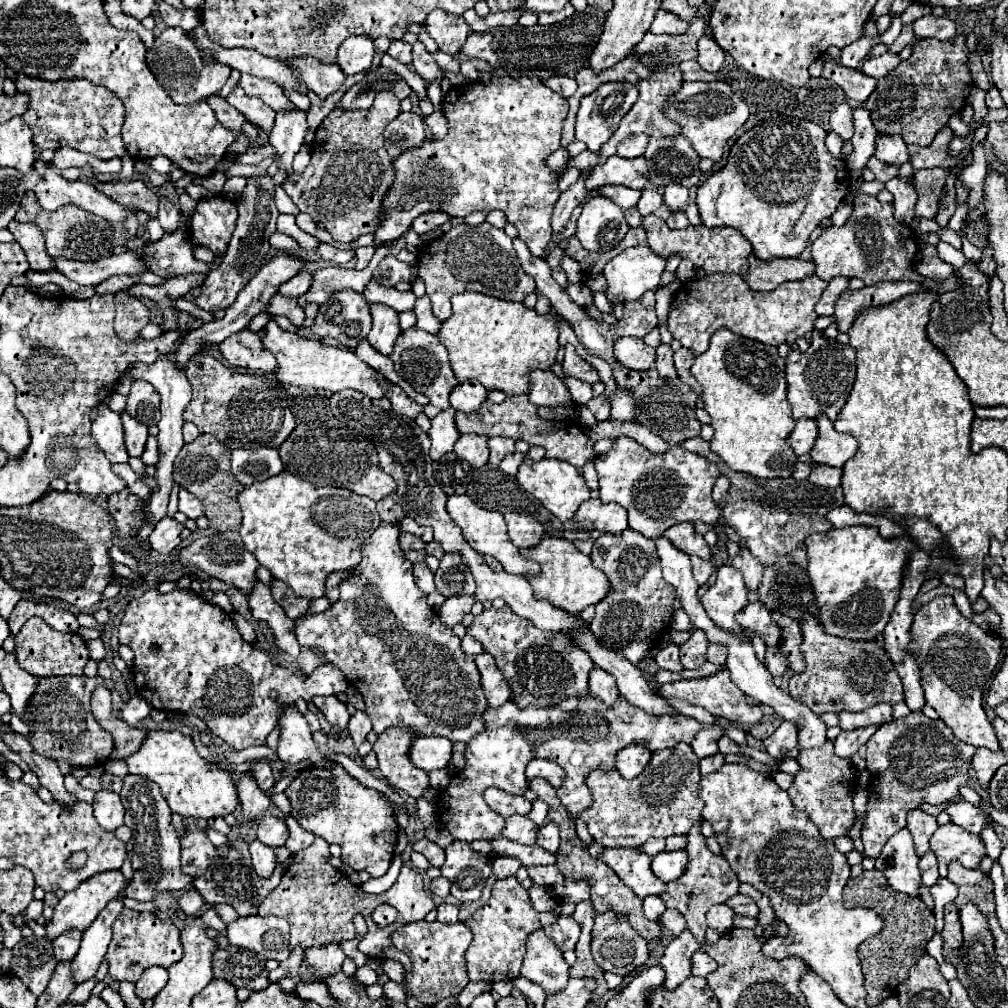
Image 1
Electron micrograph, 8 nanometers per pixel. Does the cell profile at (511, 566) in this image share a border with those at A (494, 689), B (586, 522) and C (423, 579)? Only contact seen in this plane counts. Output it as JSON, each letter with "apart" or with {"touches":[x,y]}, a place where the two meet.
{"A":"apart","B":"apart","C":"apart"}

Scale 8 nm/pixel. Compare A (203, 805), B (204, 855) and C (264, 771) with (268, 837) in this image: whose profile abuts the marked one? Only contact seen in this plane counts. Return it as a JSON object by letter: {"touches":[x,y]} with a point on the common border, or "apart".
{"A":"apart","B":"apart","C":"apart"}

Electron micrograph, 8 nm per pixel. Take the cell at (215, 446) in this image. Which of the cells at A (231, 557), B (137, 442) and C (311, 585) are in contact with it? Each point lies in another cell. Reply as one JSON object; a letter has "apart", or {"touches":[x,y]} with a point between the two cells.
{"A":{"touches":[228,529]},"B":"apart","C":{"touches":[240,508]}}

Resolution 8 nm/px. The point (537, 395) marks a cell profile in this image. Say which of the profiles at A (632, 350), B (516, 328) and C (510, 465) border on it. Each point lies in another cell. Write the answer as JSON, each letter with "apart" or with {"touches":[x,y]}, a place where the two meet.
{"A":"apart","B":{"touches":[530,375]},"C":"apart"}

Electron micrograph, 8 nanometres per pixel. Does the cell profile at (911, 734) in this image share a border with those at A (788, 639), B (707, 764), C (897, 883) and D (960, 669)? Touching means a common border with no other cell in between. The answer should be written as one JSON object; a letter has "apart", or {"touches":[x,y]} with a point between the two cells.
{"A":"apart","B":"apart","C":{"touches":[888,839]},"D":{"touches":[955,735]}}

